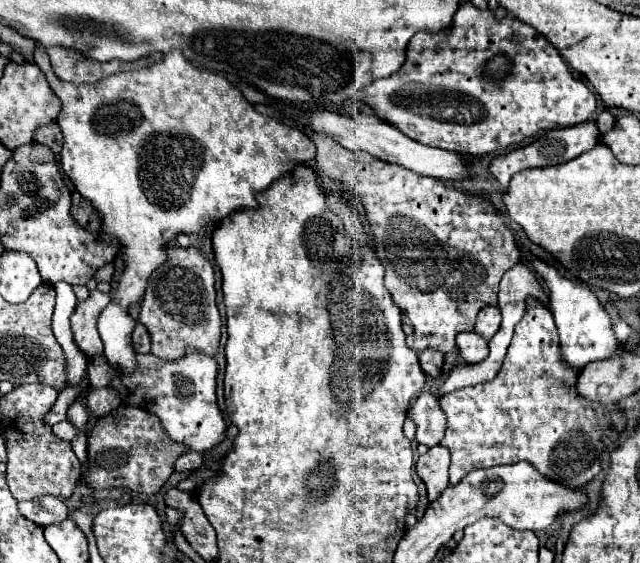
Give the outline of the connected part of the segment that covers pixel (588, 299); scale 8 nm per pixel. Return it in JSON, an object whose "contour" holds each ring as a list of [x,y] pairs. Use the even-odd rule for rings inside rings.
{"contour":[[[529,255],[529,261],[537,269],[537,273],[543,275],[545,285],[549,287],[549,309],[555,317],[555,325],[559,331],[559,347],[561,347],[561,355],[565,363],[569,363],[569,367],[573,369],[583,369],[591,361],[599,361],[599,359],[607,359],[615,355],[621,341],[613,337],[609,315],[597,301],[595,293],[587,285],[579,285],[561,277],[553,267],[545,265],[543,261],[531,255]]]}

